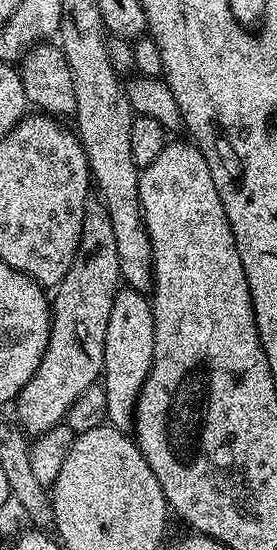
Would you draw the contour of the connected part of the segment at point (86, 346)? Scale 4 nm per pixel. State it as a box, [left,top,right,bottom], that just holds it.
[16,198,121,434]

